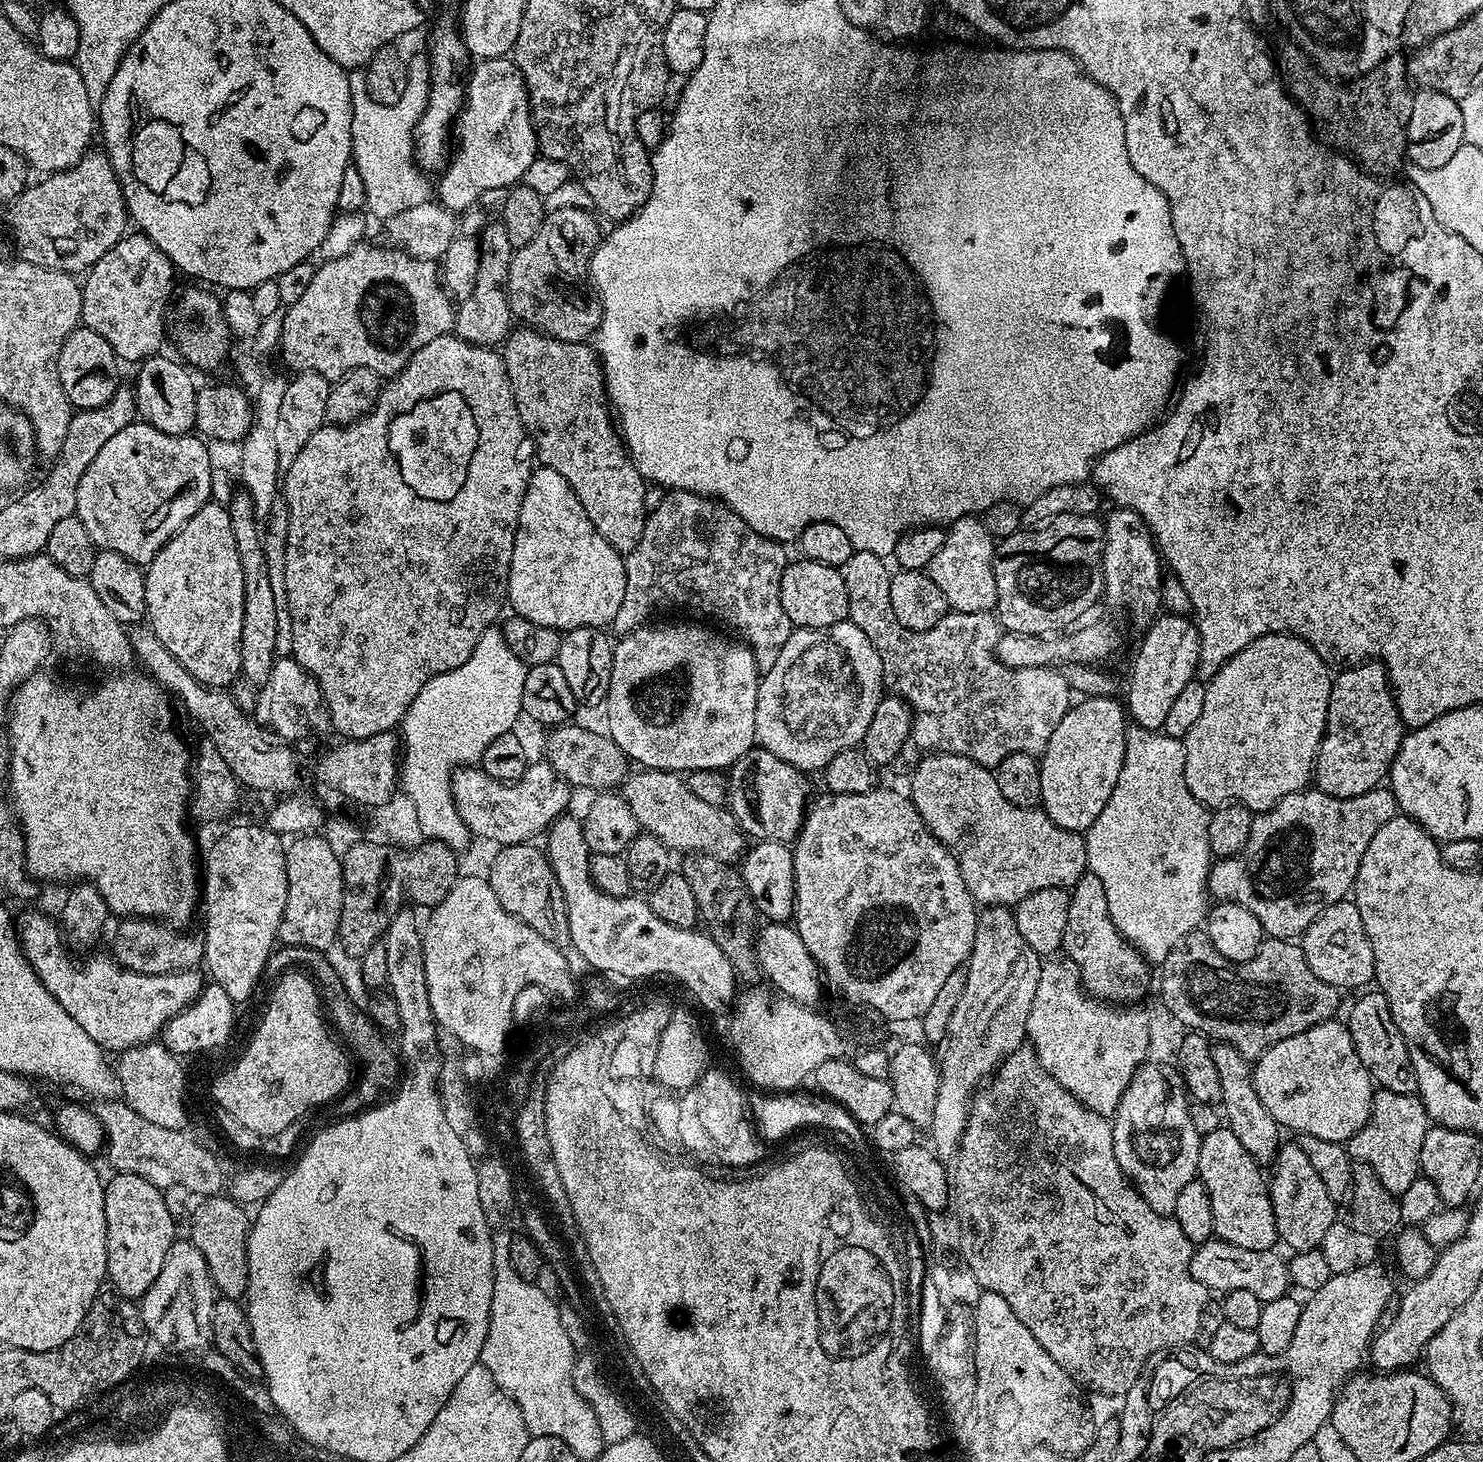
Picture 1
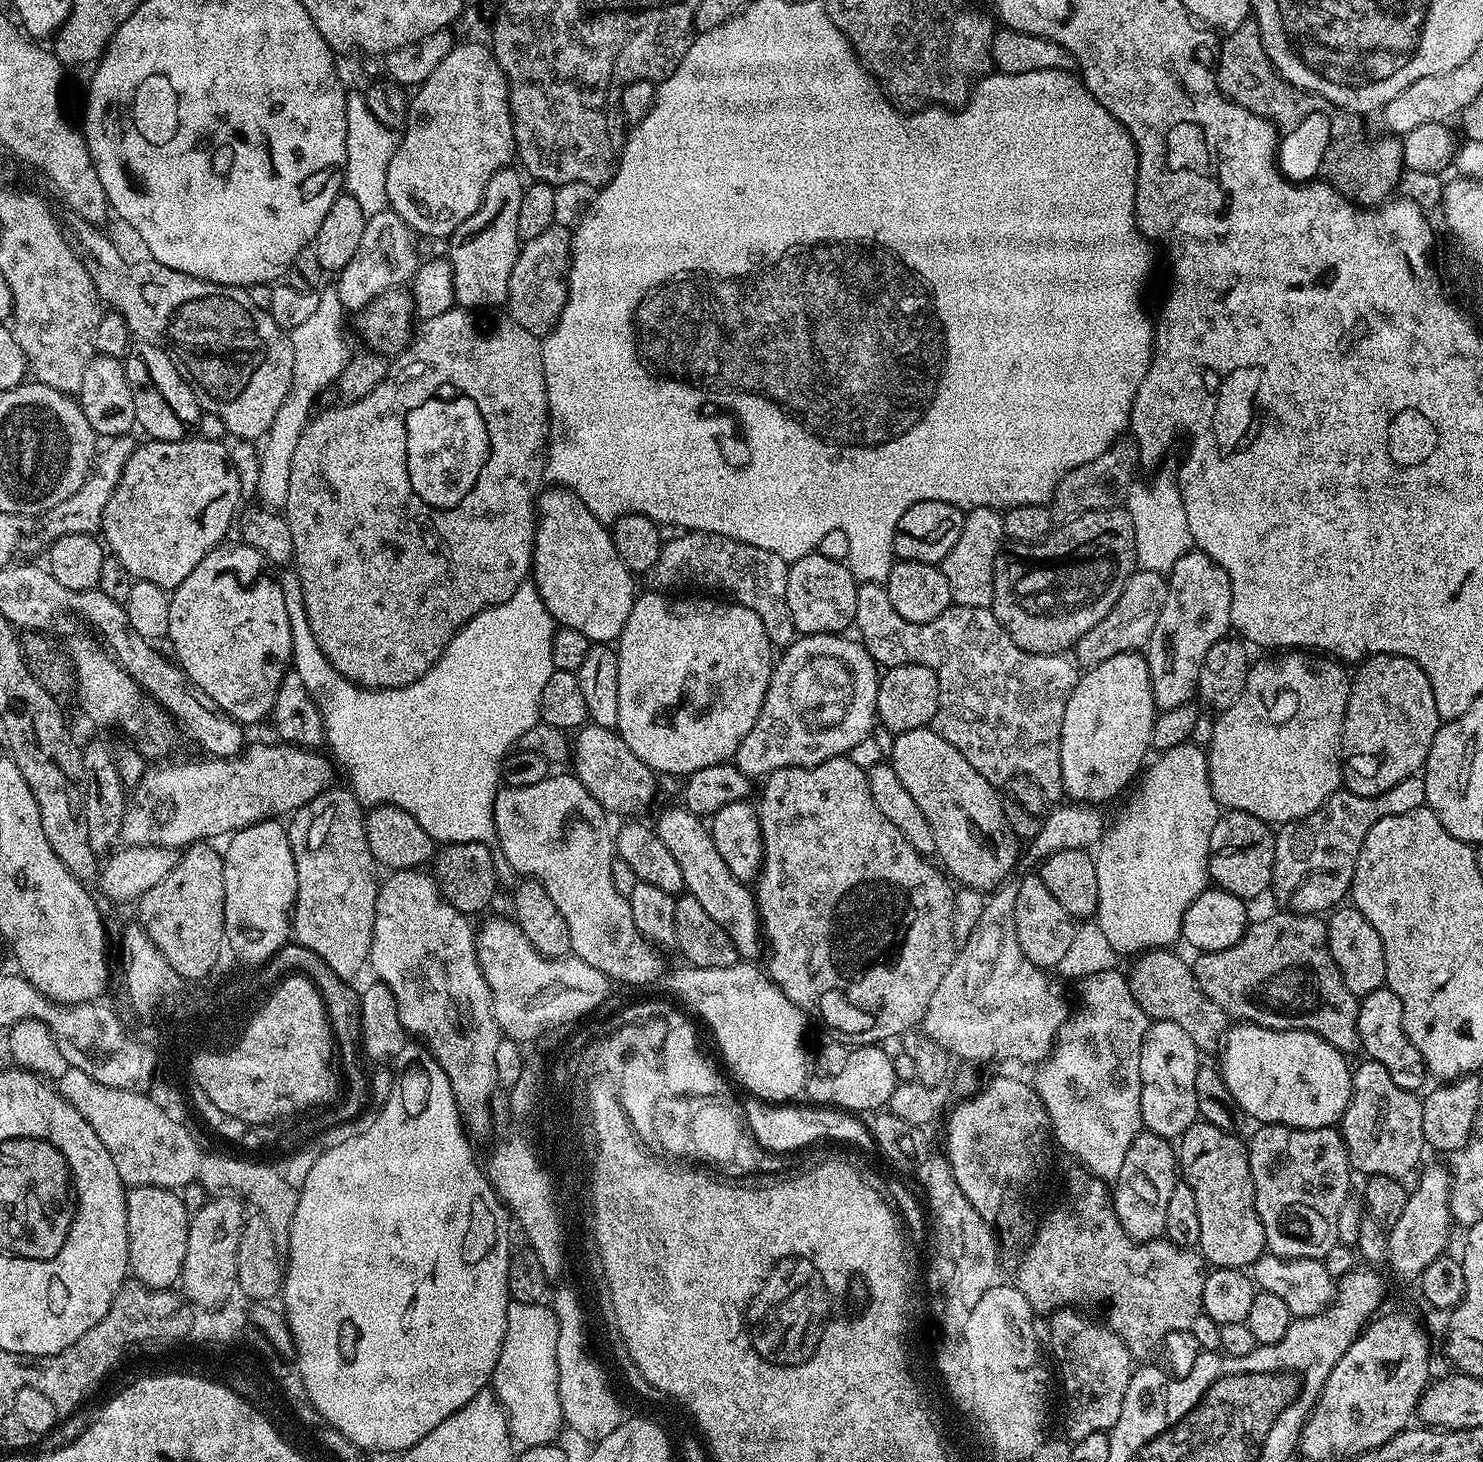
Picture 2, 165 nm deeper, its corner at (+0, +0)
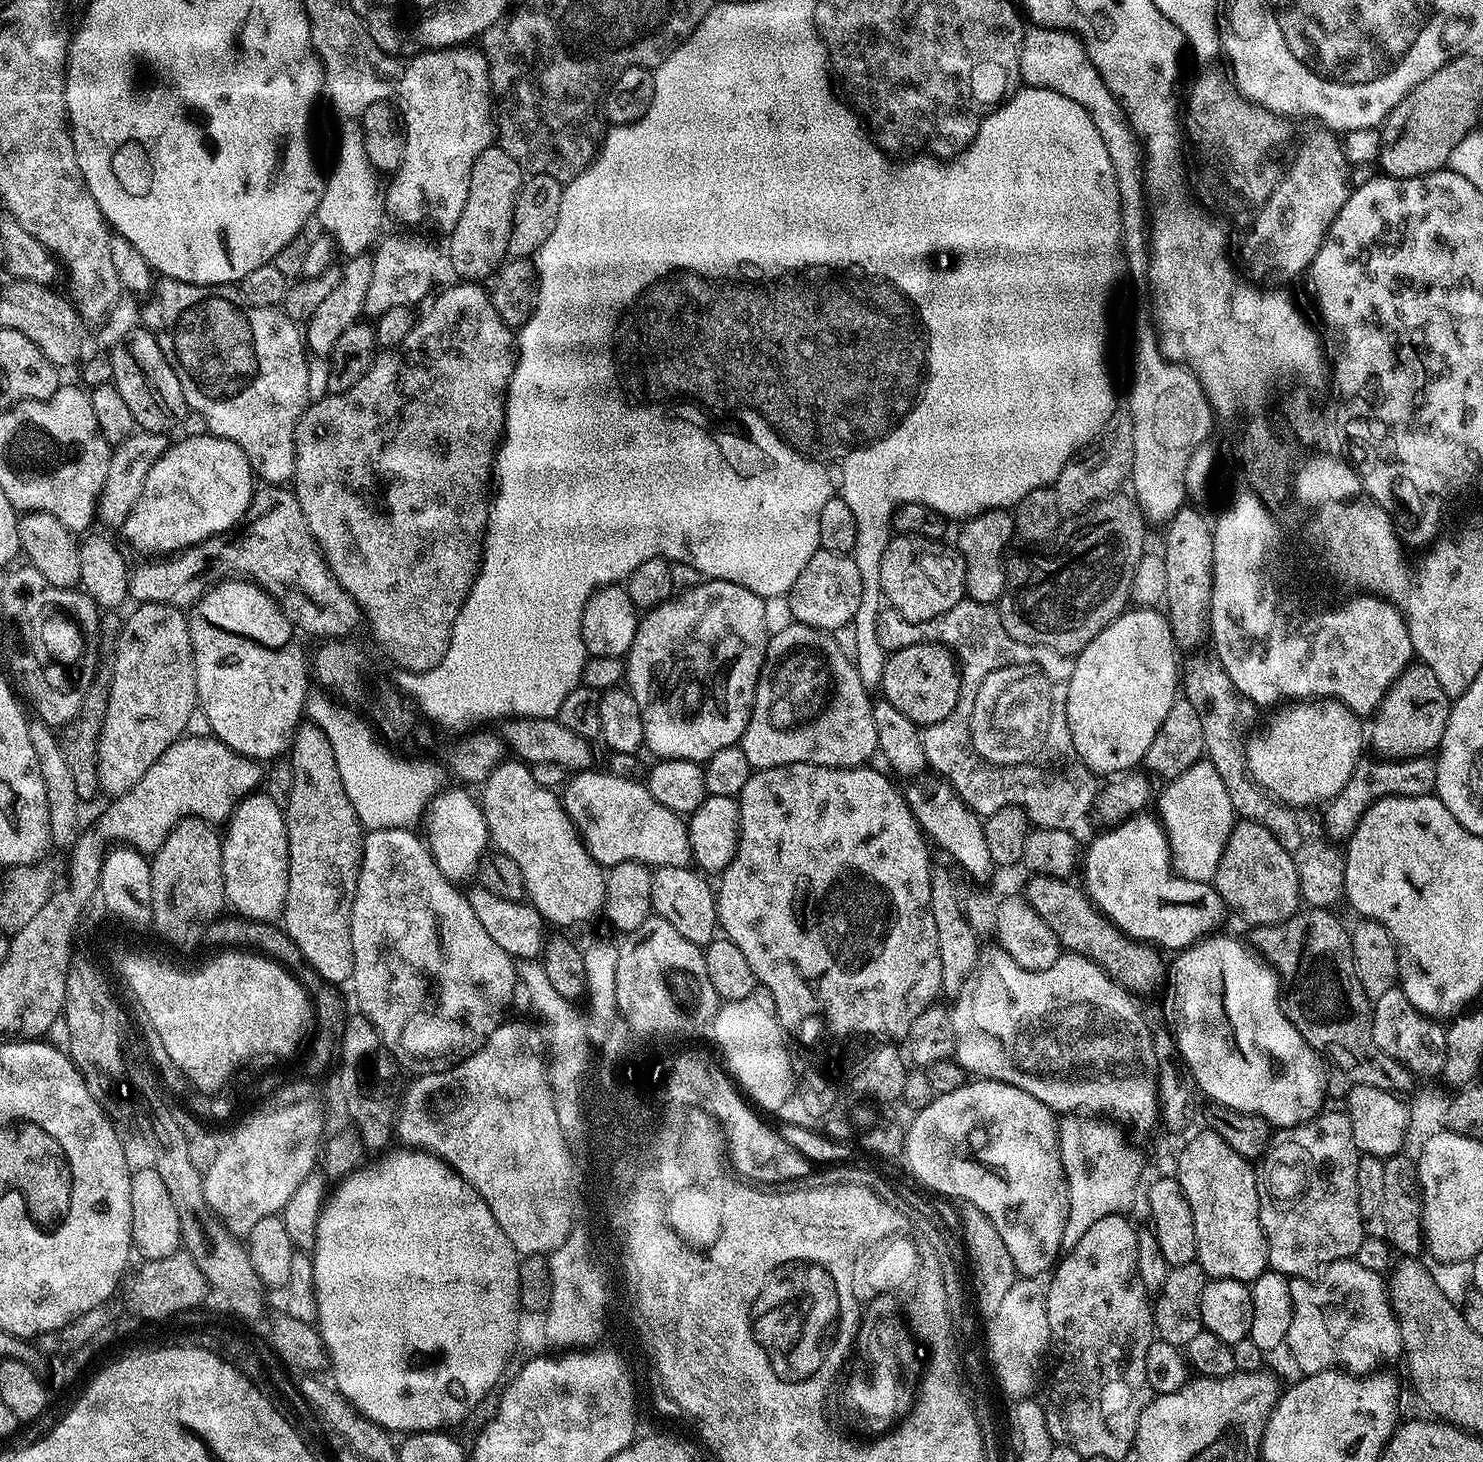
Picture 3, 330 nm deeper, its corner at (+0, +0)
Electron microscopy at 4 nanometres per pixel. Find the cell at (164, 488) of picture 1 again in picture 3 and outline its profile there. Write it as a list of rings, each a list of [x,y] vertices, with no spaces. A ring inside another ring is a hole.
[[[203,435],[175,441],[146,474],[142,494],[122,529],[129,546],[145,552],[145,557],[179,554],[206,538],[235,529],[245,519],[244,511],[252,508],[254,473],[246,454],[226,438]]]

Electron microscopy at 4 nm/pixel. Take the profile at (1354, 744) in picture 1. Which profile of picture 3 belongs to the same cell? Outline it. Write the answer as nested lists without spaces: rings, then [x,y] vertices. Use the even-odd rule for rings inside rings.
[[[1422,662],[1409,664],[1390,685],[1371,721],[1370,744],[1376,747],[1375,755],[1389,760],[1412,760],[1415,756],[1435,753],[1446,730],[1449,707],[1450,698],[1446,690],[1442,690],[1442,682],[1434,678],[1434,670]]]

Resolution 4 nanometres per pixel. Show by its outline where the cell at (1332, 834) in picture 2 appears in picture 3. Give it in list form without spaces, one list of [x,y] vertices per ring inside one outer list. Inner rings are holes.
[[[1415,756],[1412,760],[1389,760],[1387,758],[1361,759],[1354,774],[1338,790],[1333,800],[1323,809],[1322,824],[1329,841],[1346,842],[1354,834],[1360,819],[1382,798],[1387,796],[1430,796],[1436,790],[1436,761],[1428,756]]]

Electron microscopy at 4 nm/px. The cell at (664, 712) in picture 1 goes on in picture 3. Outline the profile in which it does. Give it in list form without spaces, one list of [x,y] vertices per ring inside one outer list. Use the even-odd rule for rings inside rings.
[[[705,579],[704,584],[696,584],[685,592],[677,591],[668,597],[656,608],[647,609],[639,617],[634,634],[634,642],[630,646],[626,657],[626,687],[632,693],[634,702],[638,702],[638,710],[642,714],[642,734],[644,735],[644,748],[653,752],[653,757],[661,760],[695,760],[706,762],[718,750],[726,750],[739,745],[742,734],[746,730],[748,720],[752,717],[752,703],[758,686],[758,678],[762,670],[762,662],[766,658],[766,646],[770,639],[768,628],[768,608],[765,597],[754,594],[741,584],[729,580]]]

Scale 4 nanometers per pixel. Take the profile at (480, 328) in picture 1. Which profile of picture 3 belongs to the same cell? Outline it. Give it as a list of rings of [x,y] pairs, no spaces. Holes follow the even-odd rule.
[[[493,146],[482,150],[470,170],[470,186],[468,187],[468,197],[466,206],[462,206],[462,218],[458,218],[458,226],[450,234],[452,240],[446,244],[446,251],[454,264],[454,269],[460,278],[468,282],[480,282],[485,278],[491,277],[505,263],[508,256],[508,243],[510,242],[510,226],[512,225],[512,215],[514,214],[514,202],[520,192],[522,183],[522,169],[506,150],[499,146]]]

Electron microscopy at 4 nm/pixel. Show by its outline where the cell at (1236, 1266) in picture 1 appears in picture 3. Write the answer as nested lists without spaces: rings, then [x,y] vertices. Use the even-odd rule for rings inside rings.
[[[1353,1258],[1329,1264],[1316,1279],[1292,1278],[1288,1282],[1292,1321],[1286,1349],[1304,1376],[1329,1370],[1368,1374],[1383,1365],[1383,1360],[1397,1359],[1403,1353],[1398,1322],[1381,1273],[1366,1270]]]

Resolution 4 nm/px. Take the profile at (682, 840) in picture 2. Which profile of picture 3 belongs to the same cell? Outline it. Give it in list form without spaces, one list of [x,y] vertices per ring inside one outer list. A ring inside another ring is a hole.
[[[596,771],[575,773],[563,785],[562,803],[586,850],[599,864],[609,869],[618,862],[631,860],[658,868],[686,868],[693,863],[688,825],[681,813],[666,810],[662,802],[654,802],[647,783]]]

